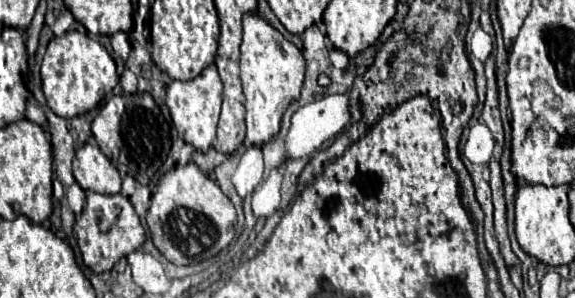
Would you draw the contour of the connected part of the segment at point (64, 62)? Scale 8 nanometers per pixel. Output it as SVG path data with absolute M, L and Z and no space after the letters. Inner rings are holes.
M67 31L65 35L49 41L41 63L41 81L47 105L59 117L75 117L95 109L99 101L119 83L119 75L111 55L99 41L93 41L77 31Z

